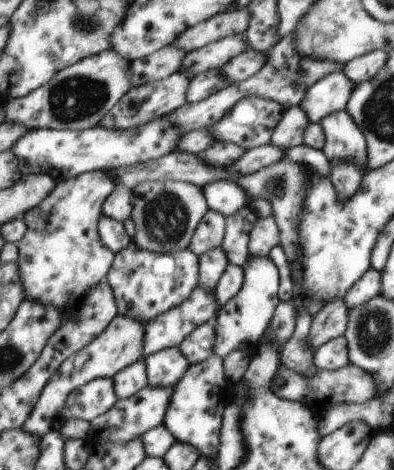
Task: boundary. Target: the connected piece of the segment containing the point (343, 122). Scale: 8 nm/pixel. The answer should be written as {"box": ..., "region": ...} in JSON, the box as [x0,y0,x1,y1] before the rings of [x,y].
{"box":[320,110,368,172],"region":[[[344,110],[337,113],[325,116],[320,124],[322,125],[325,134],[325,145],[323,153],[329,161],[343,160],[353,161],[358,165],[366,167],[364,172],[368,171],[367,168],[367,142],[364,135],[358,130],[357,124],[354,119]]]}

